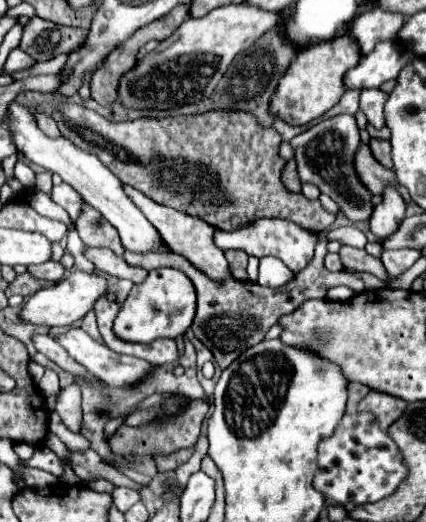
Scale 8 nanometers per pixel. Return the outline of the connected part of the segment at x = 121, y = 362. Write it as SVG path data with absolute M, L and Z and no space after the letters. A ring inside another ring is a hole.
M73 327L73 329L67 329L65 333L61 335L55 335L53 337L77 363L81 363L89 373L93 373L95 377L103 379L105 383L113 385L113 387L125 387L125 385L133 385L137 381L141 381L151 369L153 365L143 361L143 359L137 359L137 357L129 357L129 355L119 355L115 351L109 351L107 345L91 339L83 329L79 327Z

